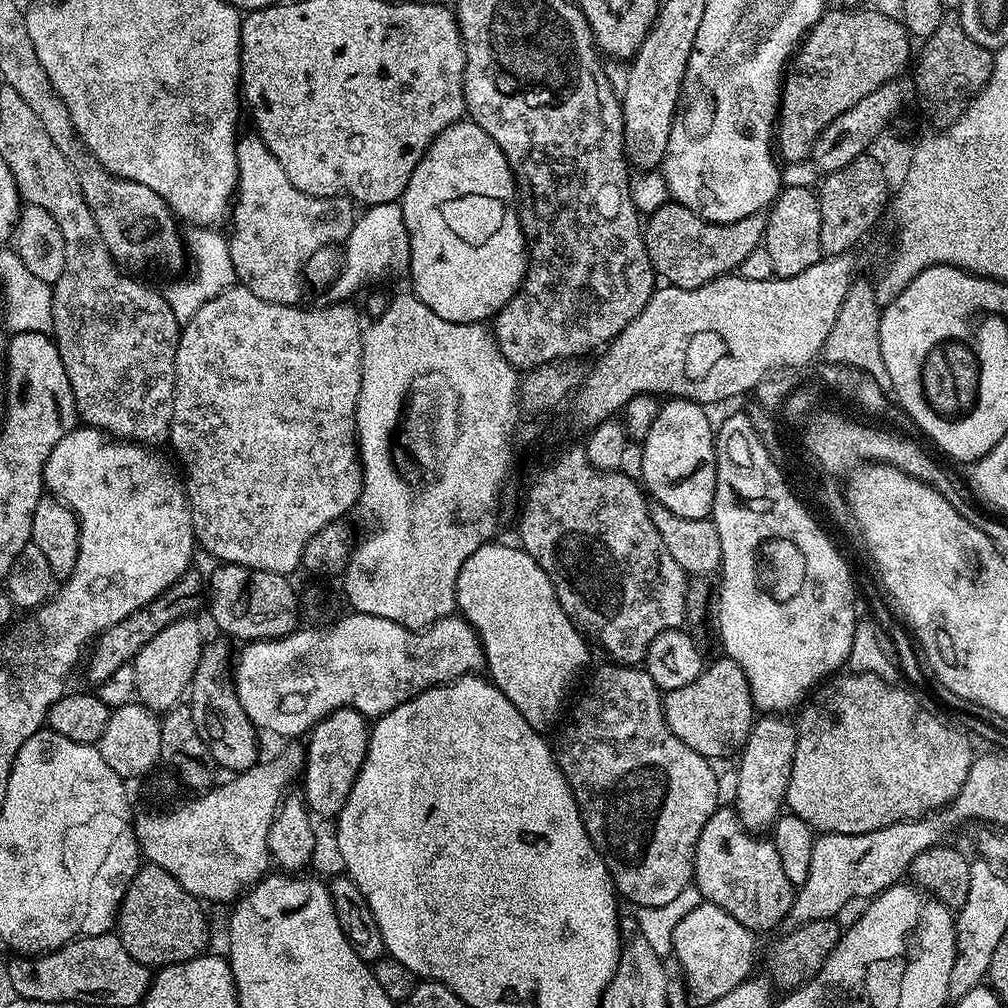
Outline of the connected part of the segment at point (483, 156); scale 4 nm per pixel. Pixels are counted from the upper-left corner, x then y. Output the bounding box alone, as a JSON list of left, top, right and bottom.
[399,119,528,324]

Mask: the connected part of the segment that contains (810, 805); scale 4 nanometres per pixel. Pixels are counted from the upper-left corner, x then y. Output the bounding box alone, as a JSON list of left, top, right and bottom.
[787,671,974,834]

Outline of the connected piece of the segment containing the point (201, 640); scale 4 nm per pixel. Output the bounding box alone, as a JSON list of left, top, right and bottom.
[132,618,206,714]

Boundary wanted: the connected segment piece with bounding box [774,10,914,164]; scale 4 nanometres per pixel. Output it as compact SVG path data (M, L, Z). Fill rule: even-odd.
M829 10L800 41L794 59L786 69L780 89L780 115L774 137L781 161L807 161L812 147L838 114L850 110L866 94L903 77L908 59L913 59L913 37L895 15L873 10Z

